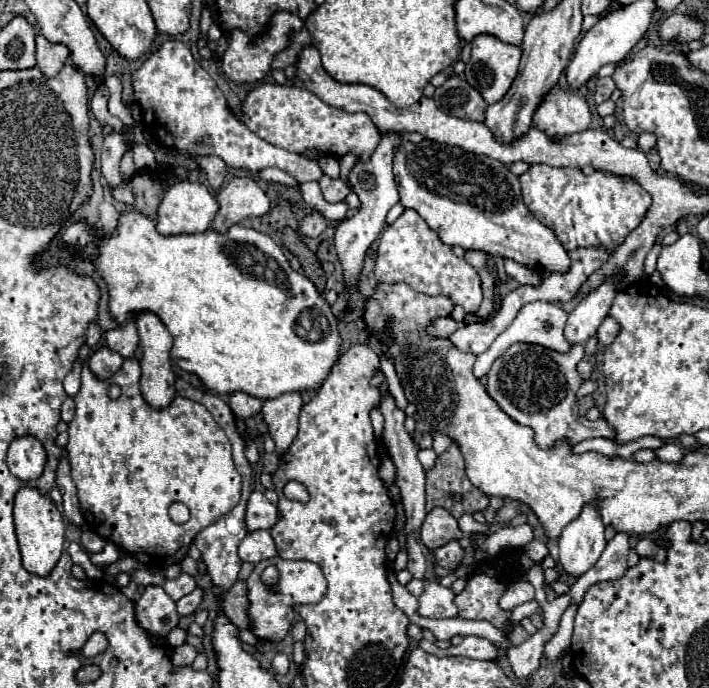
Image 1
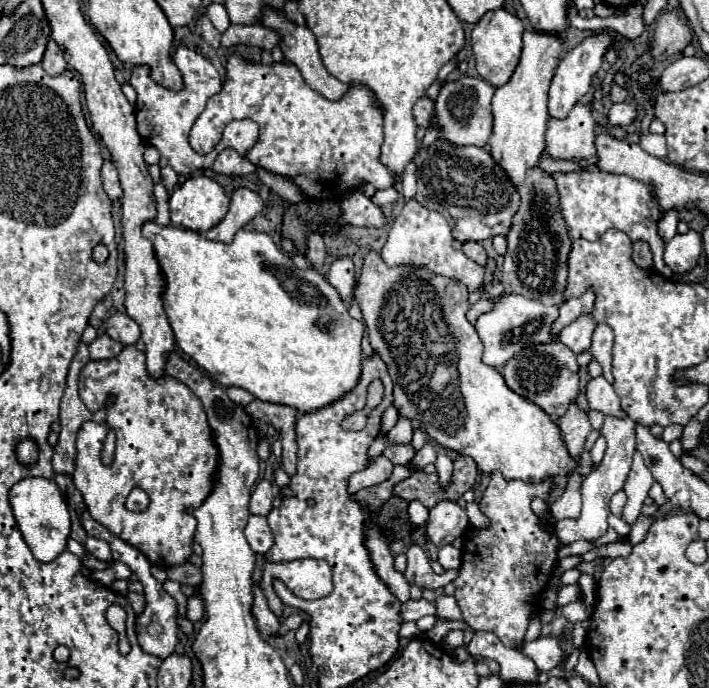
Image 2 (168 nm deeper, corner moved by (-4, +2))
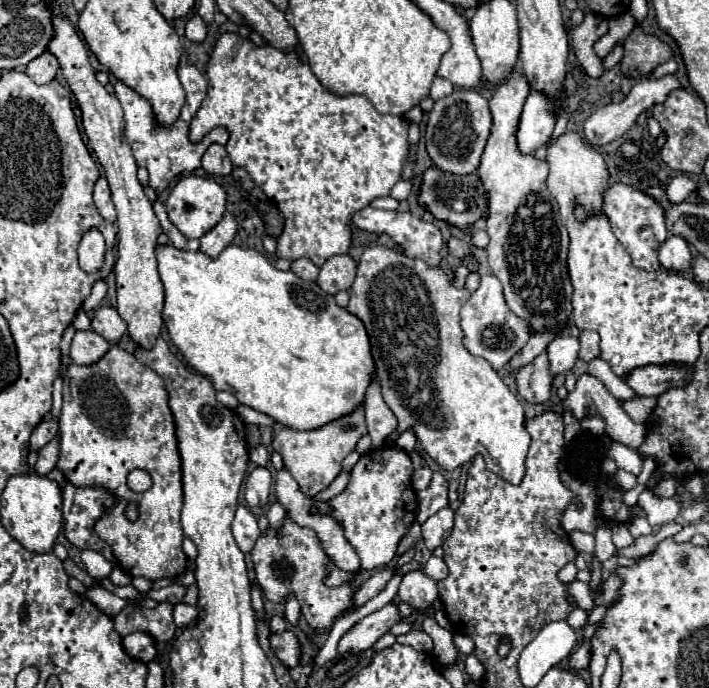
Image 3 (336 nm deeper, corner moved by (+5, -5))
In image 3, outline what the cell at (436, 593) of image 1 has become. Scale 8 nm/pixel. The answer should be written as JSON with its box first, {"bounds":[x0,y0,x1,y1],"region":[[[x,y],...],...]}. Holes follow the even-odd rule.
{"bounds":[338,602,400,654],"region":[[[394,602],[386,604],[382,610],[366,616],[358,624],[354,624],[340,640],[338,652],[340,654],[358,654],[372,648],[382,634],[386,634],[396,622],[400,622],[400,610]]]}

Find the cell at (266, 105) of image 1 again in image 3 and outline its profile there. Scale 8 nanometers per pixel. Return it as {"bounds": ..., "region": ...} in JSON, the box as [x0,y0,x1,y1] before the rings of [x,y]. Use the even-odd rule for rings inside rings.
{"bounds":[190,34,408,266],"region":[[[222,34],[206,66],[208,94],[190,124],[190,140],[198,144],[214,126],[230,132],[226,152],[234,166],[244,168],[250,178],[272,198],[284,214],[284,232],[278,238],[278,258],[310,258],[322,266],[330,256],[346,254],[350,248],[350,220],[370,200],[388,196],[400,180],[408,156],[408,120],[400,116],[382,116],[366,96],[338,96],[324,88],[310,66],[296,54],[278,52],[272,46],[256,48],[252,40],[238,34]]]}

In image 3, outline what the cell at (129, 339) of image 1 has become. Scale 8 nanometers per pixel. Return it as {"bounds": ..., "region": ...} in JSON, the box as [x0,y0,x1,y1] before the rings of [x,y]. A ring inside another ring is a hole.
{"bounds":[92,306,126,344],"region":[[[102,306],[94,312],[92,330],[102,338],[106,338],[110,344],[118,344],[120,338],[126,334],[126,322],[118,316],[116,308]]]}

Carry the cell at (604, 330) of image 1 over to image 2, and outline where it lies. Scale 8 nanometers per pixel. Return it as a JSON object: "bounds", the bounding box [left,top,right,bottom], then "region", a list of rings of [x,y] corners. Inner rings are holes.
{"bounds":[589,323,613,383],"region":[[[601,323],[593,331],[593,341],[591,341],[589,353],[603,367],[603,377],[609,383],[613,383],[613,375],[611,375],[611,349],[613,349],[613,329],[609,325]]]}

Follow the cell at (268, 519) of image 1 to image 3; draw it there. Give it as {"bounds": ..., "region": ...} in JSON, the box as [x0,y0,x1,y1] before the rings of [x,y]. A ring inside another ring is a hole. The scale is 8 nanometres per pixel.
{"bounds":[244,468,270,508],"region":[[[256,468],[248,480],[246,480],[246,488],[244,488],[244,498],[248,502],[250,508],[262,508],[268,502],[270,496],[270,472],[266,468]]]}

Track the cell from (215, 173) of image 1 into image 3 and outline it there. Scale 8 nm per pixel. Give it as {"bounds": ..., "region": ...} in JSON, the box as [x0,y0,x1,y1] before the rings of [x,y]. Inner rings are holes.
{"bounds":[202,144,232,176],"region":[[[212,144],[204,158],[202,158],[202,168],[212,174],[212,176],[228,176],[232,174],[232,162],[228,158],[228,152],[220,144]]]}

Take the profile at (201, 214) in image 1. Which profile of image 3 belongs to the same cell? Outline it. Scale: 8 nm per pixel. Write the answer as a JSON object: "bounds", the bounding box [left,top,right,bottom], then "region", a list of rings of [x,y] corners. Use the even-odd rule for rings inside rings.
{"bounds":[166,174,226,238],"region":[[[194,174],[182,176],[174,190],[170,192],[166,200],[166,212],[170,216],[170,222],[186,236],[186,238],[200,238],[210,228],[216,226],[216,222],[224,216],[226,210],[226,194],[220,184],[216,184],[210,178],[200,178]]]}

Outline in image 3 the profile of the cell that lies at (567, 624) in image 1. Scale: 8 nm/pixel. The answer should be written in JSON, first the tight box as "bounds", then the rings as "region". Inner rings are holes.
{"bounds":[566,608,588,628],"region":[[[574,608],[570,614],[568,614],[568,618],[566,618],[566,622],[572,626],[572,628],[584,628],[584,624],[586,624],[586,618],[588,618],[588,614],[582,610],[582,608]]]}

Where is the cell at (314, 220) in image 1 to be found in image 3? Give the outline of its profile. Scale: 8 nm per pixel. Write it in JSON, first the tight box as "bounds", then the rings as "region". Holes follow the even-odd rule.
{"bounds":[292,258,318,282],"region":[[[308,258],[294,260],[292,262],[292,272],[296,276],[300,276],[302,280],[310,280],[310,282],[314,282],[318,278],[318,266],[314,266],[314,262],[308,260]]]}

